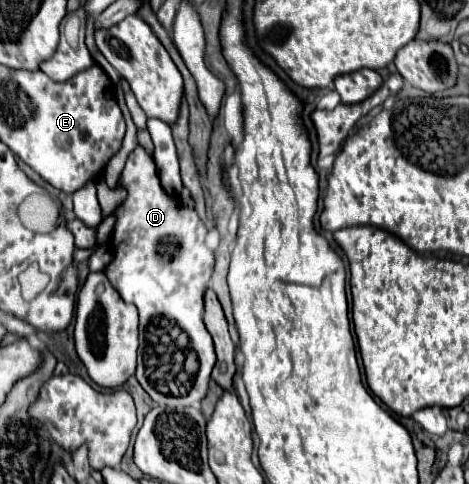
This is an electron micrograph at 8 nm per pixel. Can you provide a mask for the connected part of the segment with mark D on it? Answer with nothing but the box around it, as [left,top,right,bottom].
[106,146,216,408]

